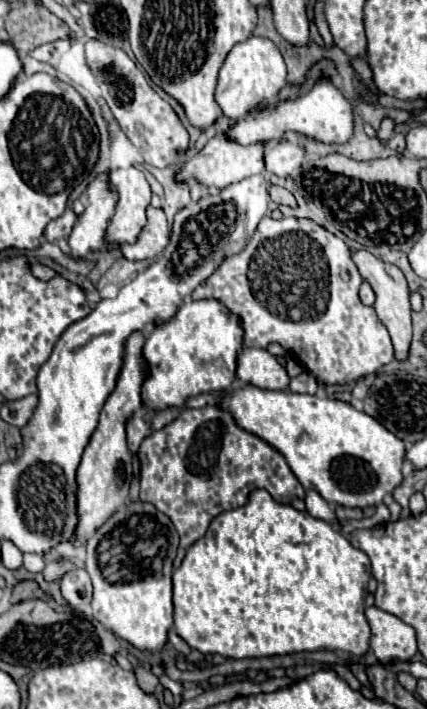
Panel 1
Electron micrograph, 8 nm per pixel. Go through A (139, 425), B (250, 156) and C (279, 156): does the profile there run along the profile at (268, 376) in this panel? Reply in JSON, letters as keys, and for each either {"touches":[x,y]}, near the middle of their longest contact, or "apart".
{"A":"apart","B":"apart","C":"apart"}

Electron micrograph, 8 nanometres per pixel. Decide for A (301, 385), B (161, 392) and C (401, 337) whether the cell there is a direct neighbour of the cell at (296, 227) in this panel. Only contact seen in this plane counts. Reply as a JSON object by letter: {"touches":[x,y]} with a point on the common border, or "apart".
{"A":{"touches":[313,377]},"B":{"touches":[227,309]},"C":{"touches":[386,329]}}

